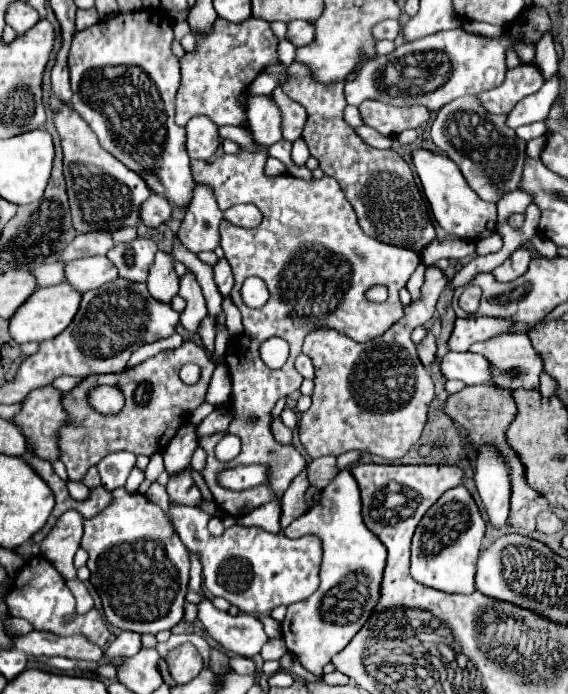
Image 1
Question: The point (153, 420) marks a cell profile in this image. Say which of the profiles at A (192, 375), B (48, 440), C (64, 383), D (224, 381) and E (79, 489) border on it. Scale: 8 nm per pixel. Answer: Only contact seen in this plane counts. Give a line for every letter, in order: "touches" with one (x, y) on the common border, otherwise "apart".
A: touches (184, 381)
B: touches (64, 426)
C: touches (77, 385)
D: touches (209, 382)
E: touches (75, 481)

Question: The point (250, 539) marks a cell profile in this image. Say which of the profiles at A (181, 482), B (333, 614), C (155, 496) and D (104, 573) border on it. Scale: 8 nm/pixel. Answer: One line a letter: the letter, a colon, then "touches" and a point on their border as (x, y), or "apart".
A: touches (183, 503)
B: touches (320, 564)
C: touches (168, 513)
D: touches (180, 537)

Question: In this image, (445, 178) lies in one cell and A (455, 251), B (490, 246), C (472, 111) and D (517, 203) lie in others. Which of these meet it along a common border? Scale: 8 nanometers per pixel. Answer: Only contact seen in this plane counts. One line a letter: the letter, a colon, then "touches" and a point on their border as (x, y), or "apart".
A: touches (461, 238)
B: touches (485, 237)
C: touches (465, 179)
D: touches (496, 213)

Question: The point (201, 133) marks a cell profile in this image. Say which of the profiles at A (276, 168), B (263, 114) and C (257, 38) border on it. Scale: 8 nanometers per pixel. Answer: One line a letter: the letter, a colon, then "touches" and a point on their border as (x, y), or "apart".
A: apart
B: apart
C: touches (206, 117)

